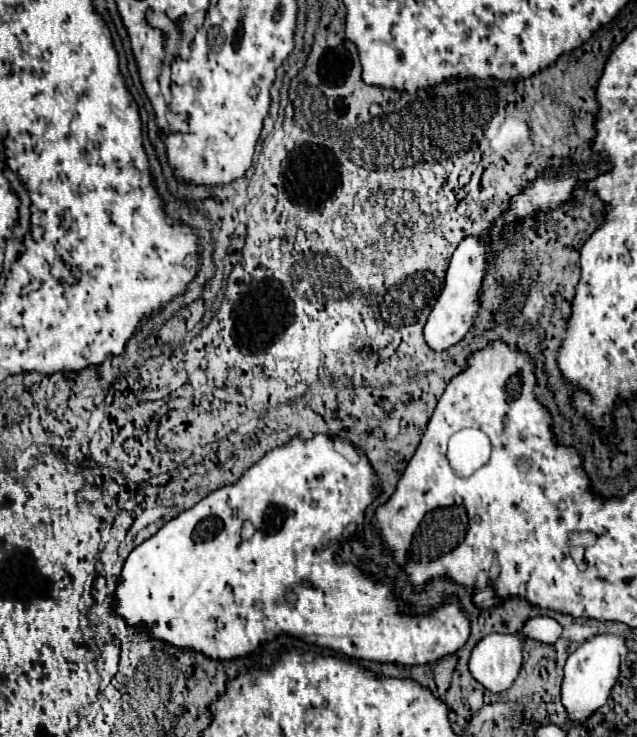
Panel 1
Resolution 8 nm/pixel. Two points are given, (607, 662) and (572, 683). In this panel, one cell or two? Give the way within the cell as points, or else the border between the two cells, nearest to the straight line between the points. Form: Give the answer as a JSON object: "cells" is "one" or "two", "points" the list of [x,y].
{"cells":"one","points":[[590,674]]}

